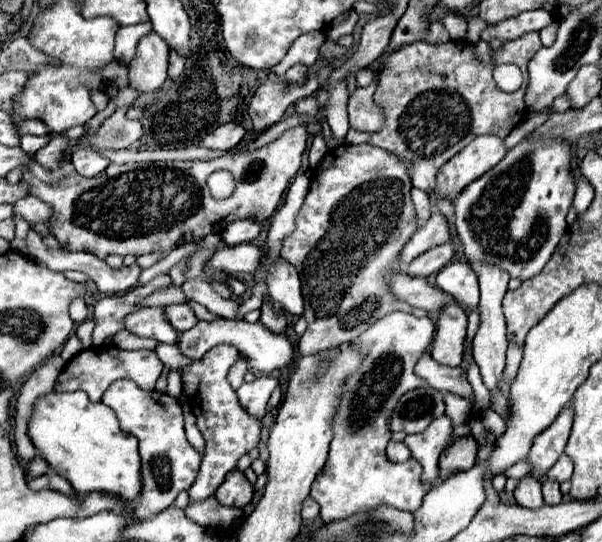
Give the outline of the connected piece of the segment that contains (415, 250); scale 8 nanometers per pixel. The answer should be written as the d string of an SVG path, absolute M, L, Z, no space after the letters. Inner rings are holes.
M432 214L432 218L408 240L408 244L404 246L404 250L400 252L400 262L402 262L402 268L406 270L408 264L424 254L426 250L434 248L434 246L440 246L444 242L450 240L450 226L446 222L446 218L442 214Z

